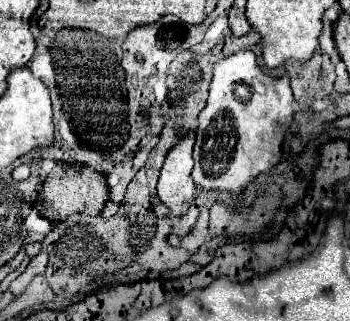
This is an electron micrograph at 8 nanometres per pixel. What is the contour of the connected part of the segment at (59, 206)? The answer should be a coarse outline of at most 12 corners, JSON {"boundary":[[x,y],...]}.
{"boundary":[[56,162],[34,206],[48,220],[100,214],[108,184],[82,164]]}

